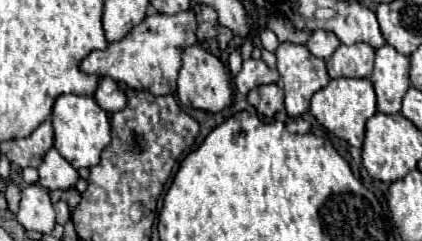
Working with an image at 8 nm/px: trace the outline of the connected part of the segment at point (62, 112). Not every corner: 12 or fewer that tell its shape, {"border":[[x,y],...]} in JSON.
{"border":[[89,95],[53,107],[55,149],[75,169],[111,143],[109,113]]}

